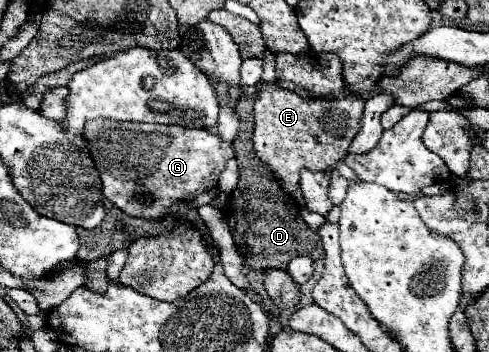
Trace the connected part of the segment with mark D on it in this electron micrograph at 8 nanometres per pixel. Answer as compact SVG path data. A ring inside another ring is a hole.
M249 94L249 96L241 96L237 102L237 114L241 118L241 128L239 128L233 144L235 144L235 160L239 162L241 176L239 176L237 188L229 196L229 202L231 202L229 210L235 210L235 212L225 214L231 234L243 252L245 264L255 272L263 272L269 268L287 268L289 260L293 260L295 256L301 256L301 254L311 256L313 260L323 260L323 250L319 248L321 246L319 236L305 224L293 196L289 196L277 184L271 168L265 166L265 162L261 162L255 156L253 142L251 142L251 136L253 136L251 132L255 126L251 112L253 112L255 100L257 100L257 94ZM243 208L247 208L251 212L237 212Z

